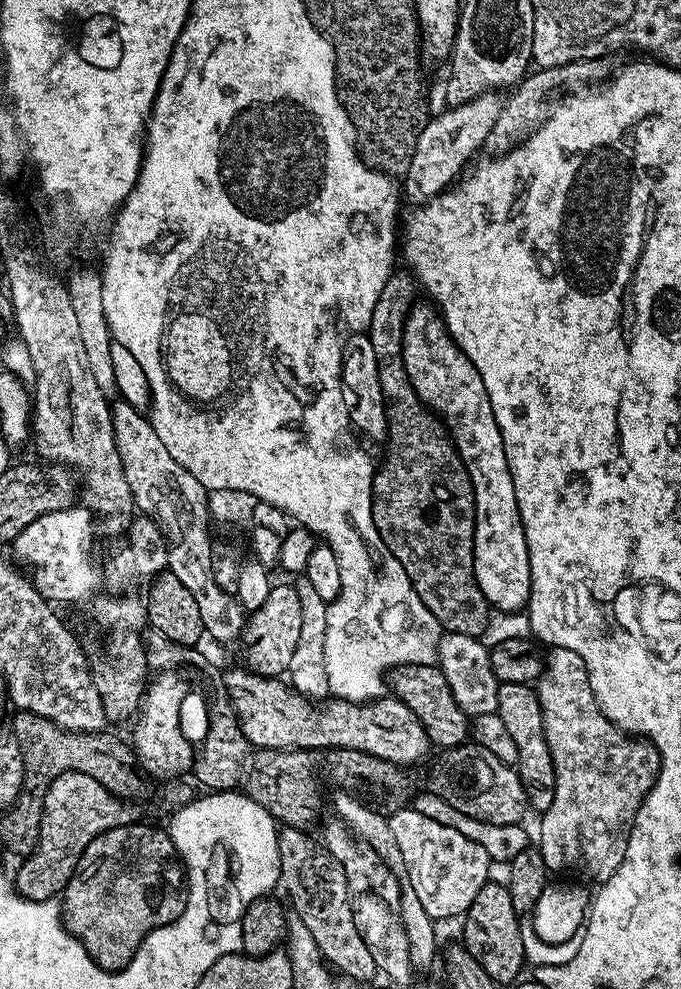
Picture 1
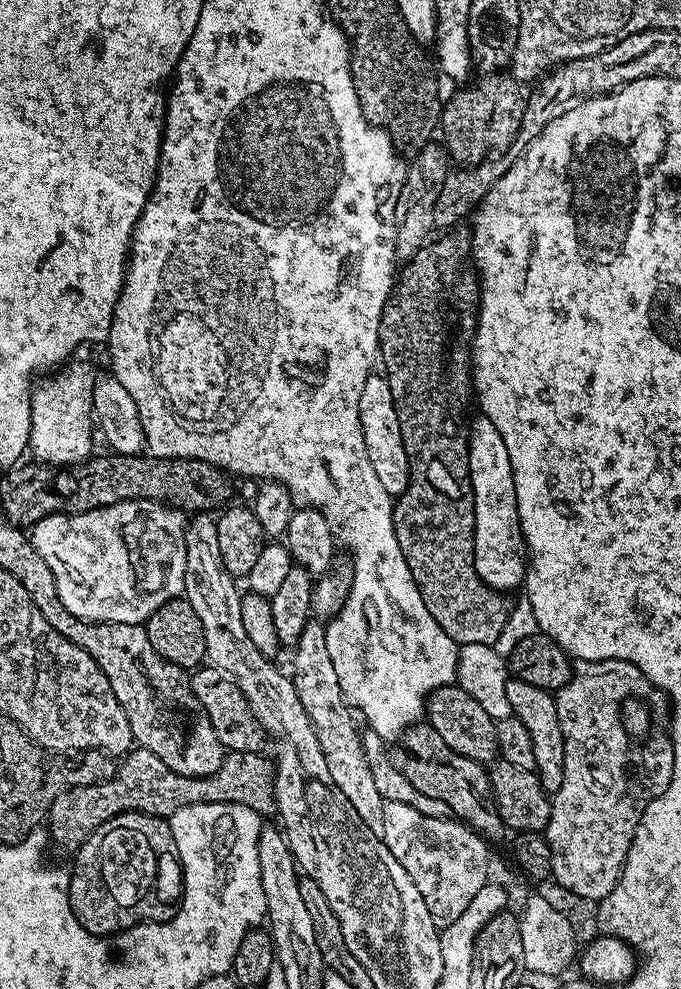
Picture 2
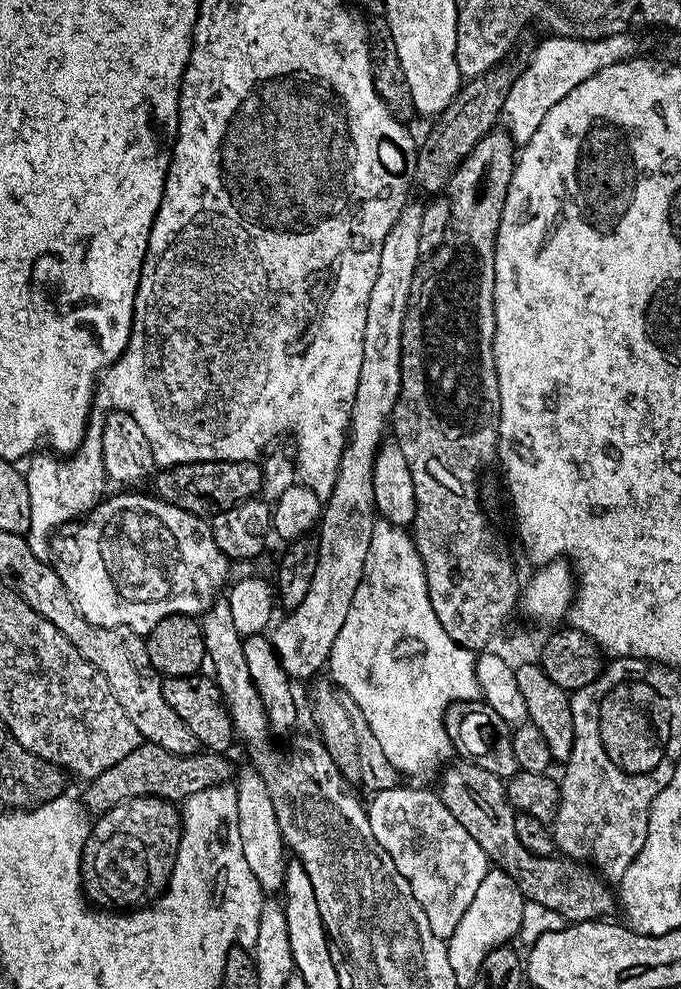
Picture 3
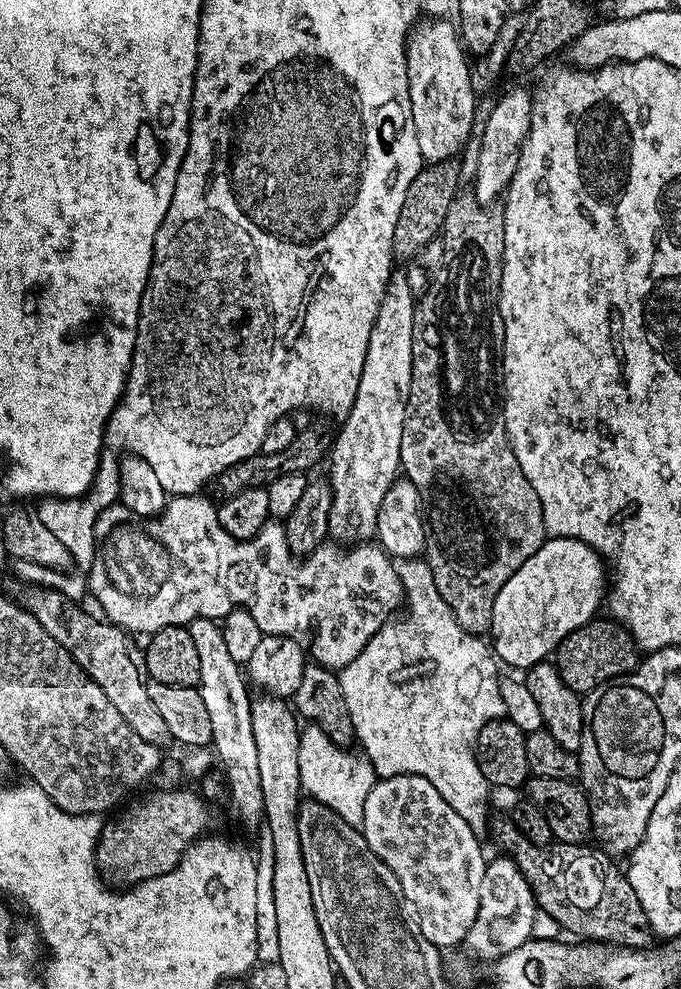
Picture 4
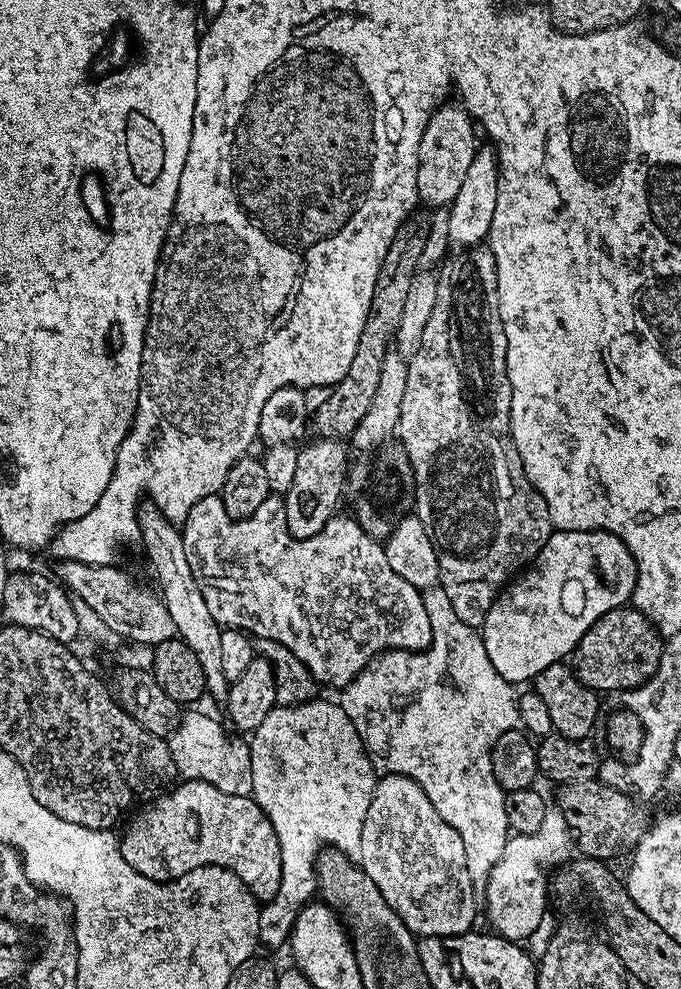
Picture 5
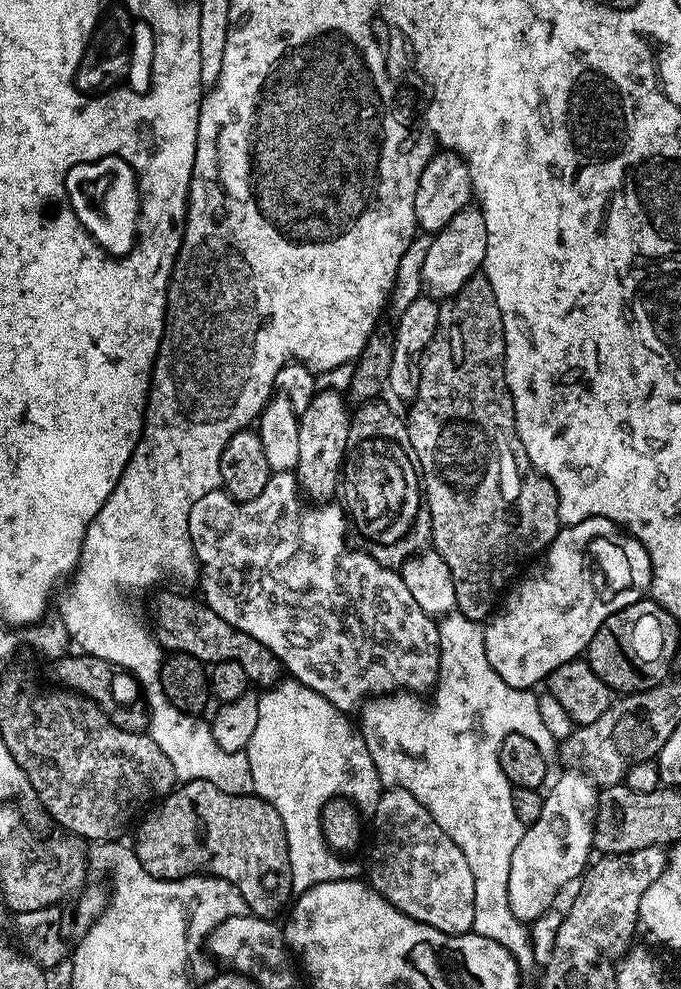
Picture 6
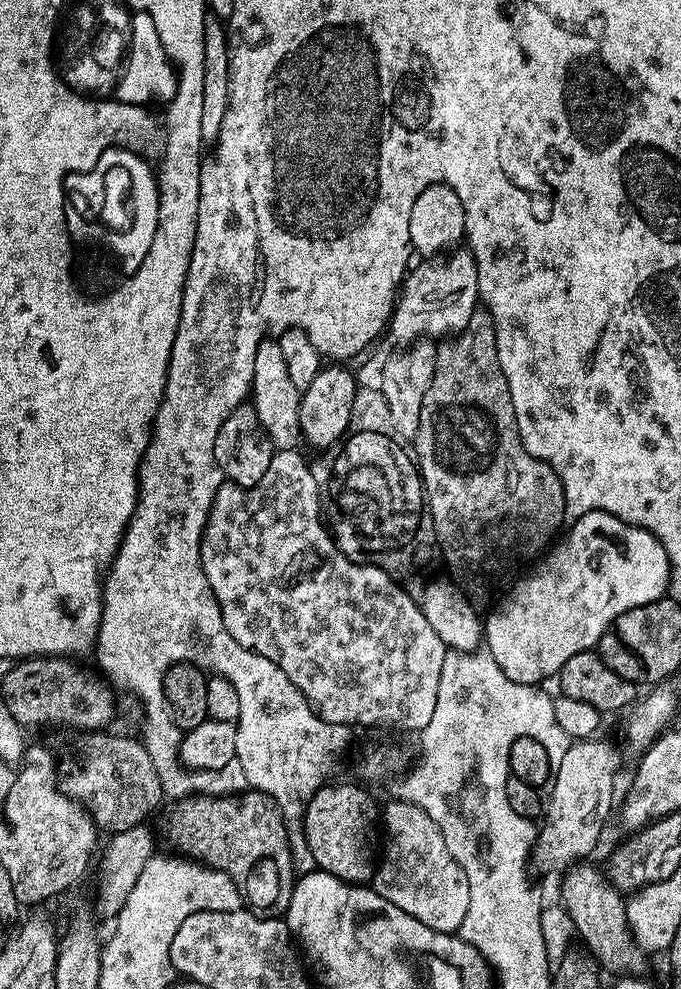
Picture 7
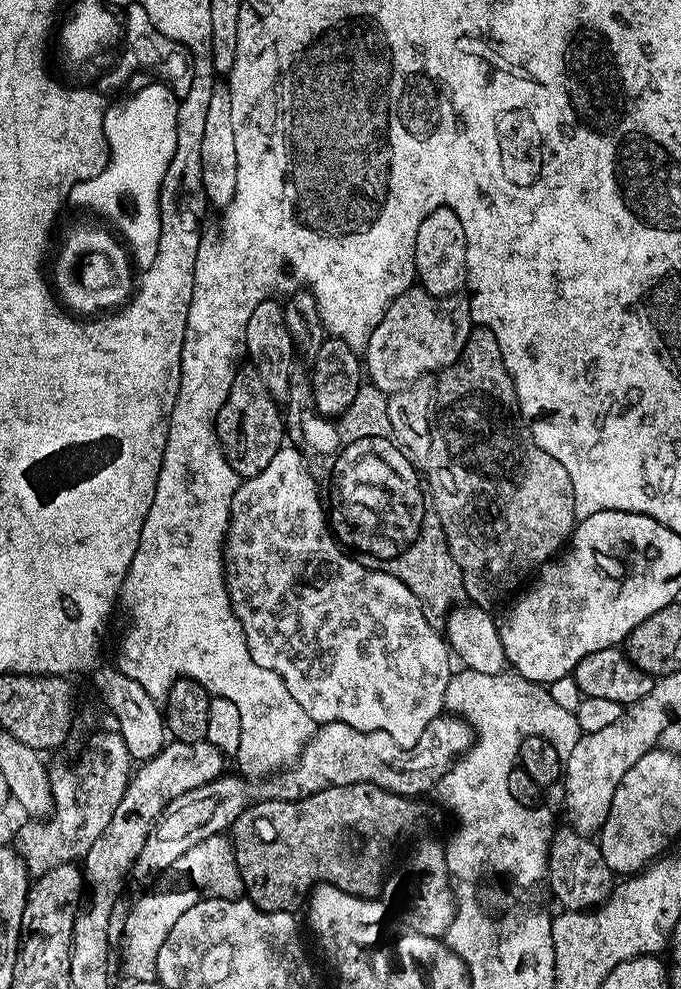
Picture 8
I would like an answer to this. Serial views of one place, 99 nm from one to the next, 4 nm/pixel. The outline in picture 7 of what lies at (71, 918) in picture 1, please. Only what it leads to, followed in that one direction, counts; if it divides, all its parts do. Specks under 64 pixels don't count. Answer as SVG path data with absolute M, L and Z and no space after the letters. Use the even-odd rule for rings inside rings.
M244 790L227 796L195 794L173 804L168 812L168 840L181 857L225 872L251 911L265 918L276 918L287 911L296 871L285 818L274 798Z

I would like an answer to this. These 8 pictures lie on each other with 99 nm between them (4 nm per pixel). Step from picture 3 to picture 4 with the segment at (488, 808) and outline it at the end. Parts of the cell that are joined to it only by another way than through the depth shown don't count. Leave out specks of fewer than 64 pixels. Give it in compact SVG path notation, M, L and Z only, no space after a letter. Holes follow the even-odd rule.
M493 819L490 824L492 836L496 839L499 851L509 857L522 872L530 890L536 899L539 911L550 914L558 922L565 933L573 932L573 937L583 938L598 944L615 944L617 948L646 948L653 943L654 933L642 906L638 902L638 894L634 894L634 886L630 886L627 875L622 871L615 859L599 847L583 844L561 844L553 842L538 847L530 843L513 826L511 819Z

